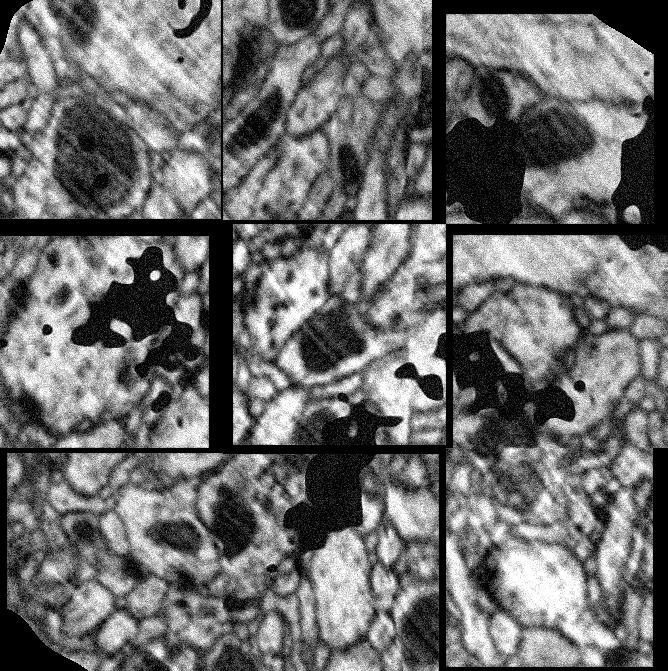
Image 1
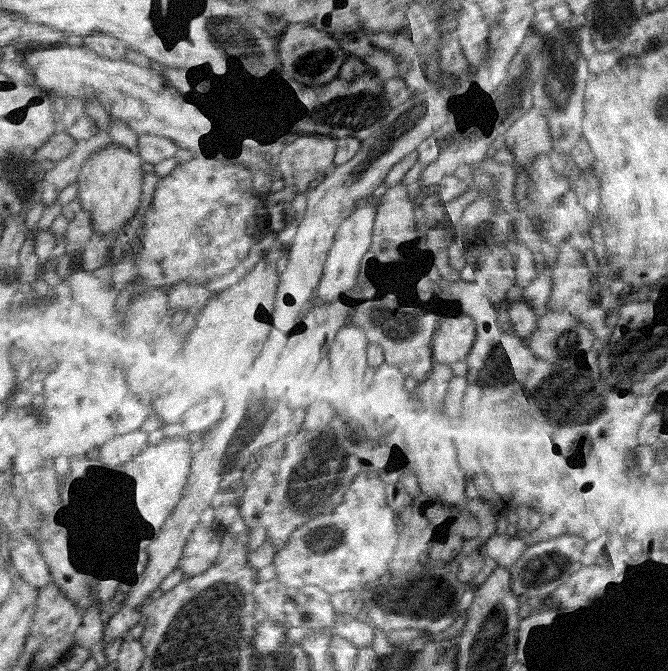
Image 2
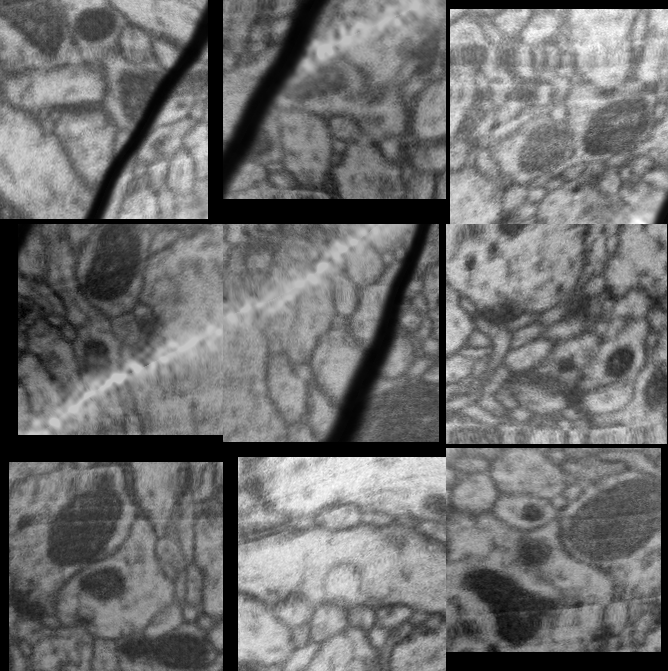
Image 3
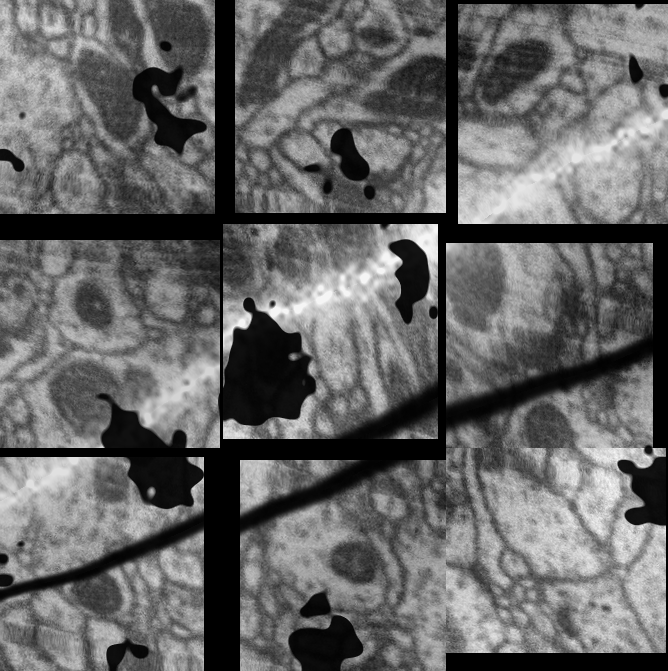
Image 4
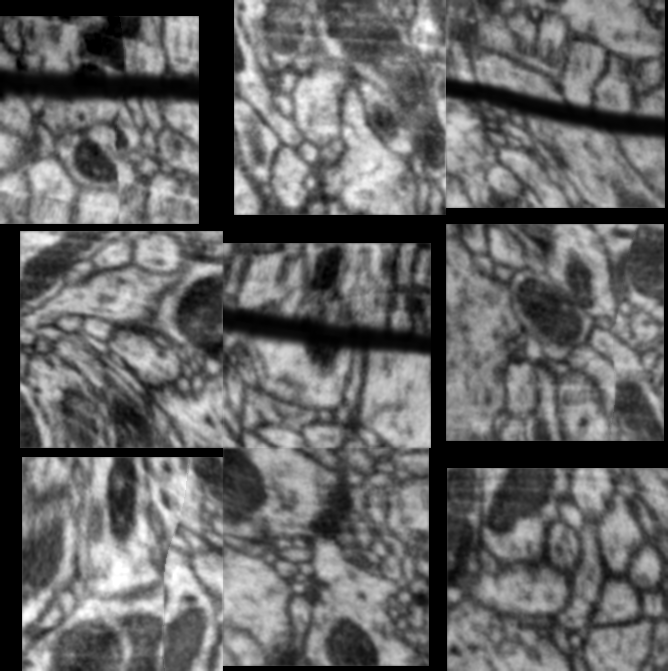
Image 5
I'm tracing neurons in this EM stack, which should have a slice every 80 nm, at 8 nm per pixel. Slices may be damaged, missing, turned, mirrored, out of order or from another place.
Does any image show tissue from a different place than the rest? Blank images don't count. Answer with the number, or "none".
none

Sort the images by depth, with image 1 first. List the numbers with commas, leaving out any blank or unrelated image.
1, 3, 2, 4, 5

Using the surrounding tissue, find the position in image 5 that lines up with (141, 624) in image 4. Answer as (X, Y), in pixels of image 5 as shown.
(141, 164)

